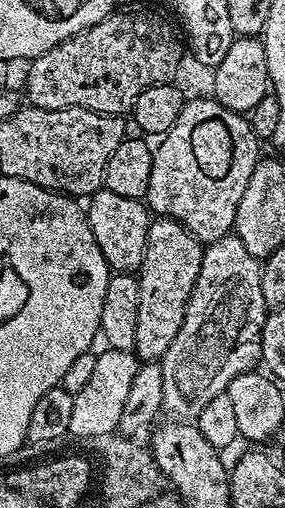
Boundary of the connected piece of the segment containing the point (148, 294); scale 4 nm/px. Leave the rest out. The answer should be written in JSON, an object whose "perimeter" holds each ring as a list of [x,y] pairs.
{"perimeter":[[[187,252],[179,256],[179,264],[155,264],[154,255],[148,254],[137,273],[138,306],[133,351],[140,361],[158,362],[165,350],[173,346],[173,338],[184,321],[188,298],[191,297],[197,274],[200,273],[198,259]]]}

